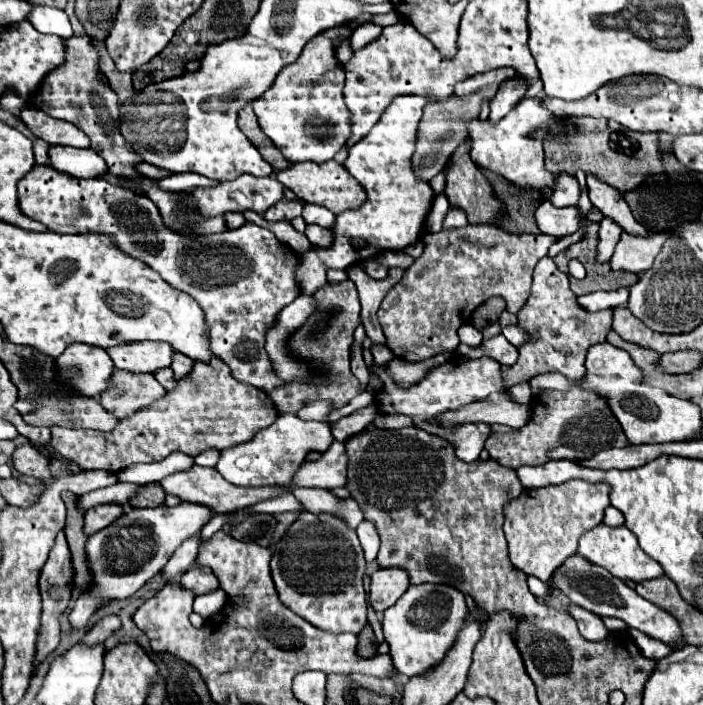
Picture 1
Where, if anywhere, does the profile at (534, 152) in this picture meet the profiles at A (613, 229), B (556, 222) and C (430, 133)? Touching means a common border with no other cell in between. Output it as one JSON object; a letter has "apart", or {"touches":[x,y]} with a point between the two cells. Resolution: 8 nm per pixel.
{"A":"apart","B":{"touches":[560,207]},"C":{"touches":[468,127]}}

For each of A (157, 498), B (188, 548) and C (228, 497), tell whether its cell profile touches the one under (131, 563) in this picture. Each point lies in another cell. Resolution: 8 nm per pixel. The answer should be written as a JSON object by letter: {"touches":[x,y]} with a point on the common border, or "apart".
{"A":{"touches":[146,507]},"B":{"touches":[176,549]},"C":{"touches":[198,504]}}

